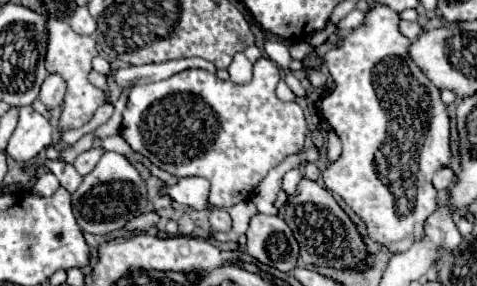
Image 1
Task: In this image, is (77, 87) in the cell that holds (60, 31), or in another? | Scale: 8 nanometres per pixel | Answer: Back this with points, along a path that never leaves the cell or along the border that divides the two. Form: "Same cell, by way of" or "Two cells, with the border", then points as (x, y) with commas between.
Same cell, by way of (71, 59)

